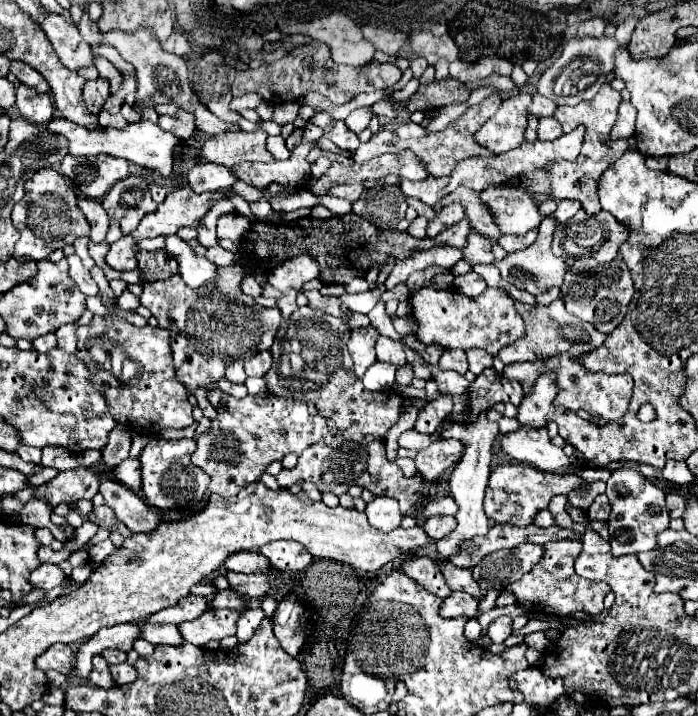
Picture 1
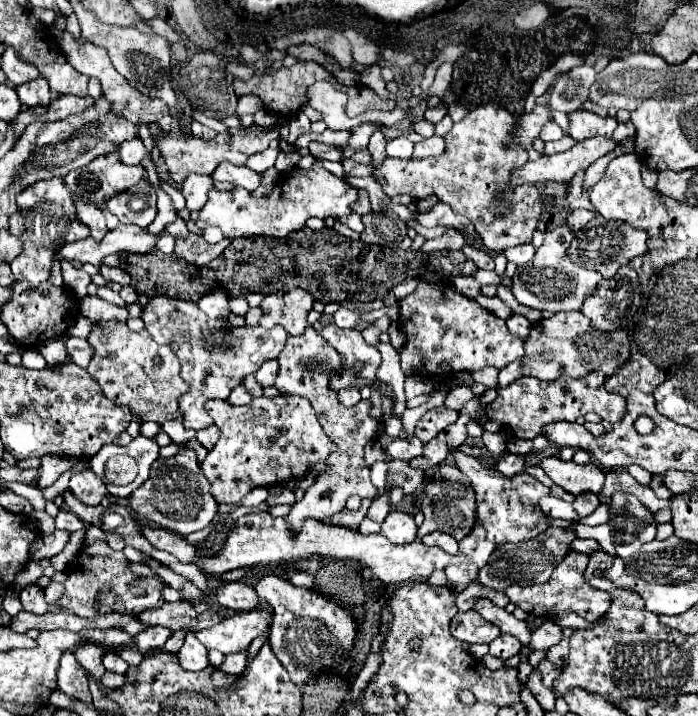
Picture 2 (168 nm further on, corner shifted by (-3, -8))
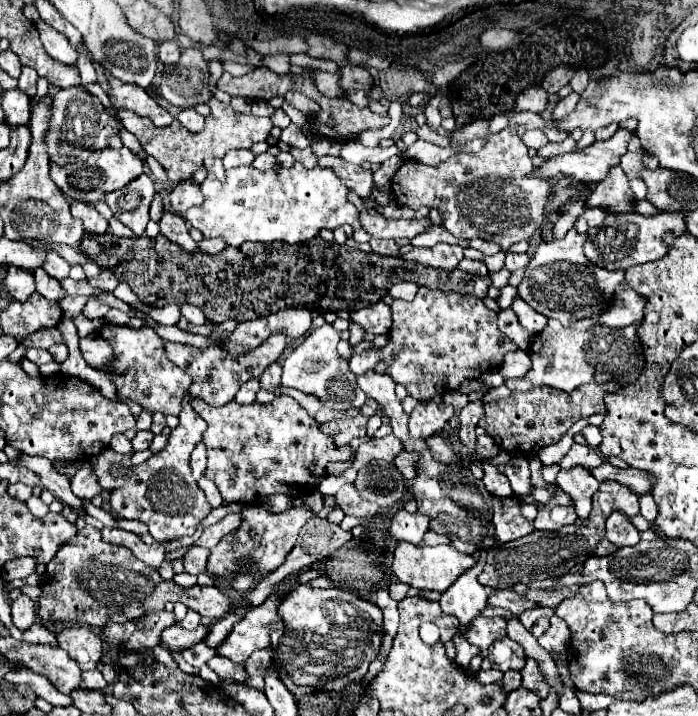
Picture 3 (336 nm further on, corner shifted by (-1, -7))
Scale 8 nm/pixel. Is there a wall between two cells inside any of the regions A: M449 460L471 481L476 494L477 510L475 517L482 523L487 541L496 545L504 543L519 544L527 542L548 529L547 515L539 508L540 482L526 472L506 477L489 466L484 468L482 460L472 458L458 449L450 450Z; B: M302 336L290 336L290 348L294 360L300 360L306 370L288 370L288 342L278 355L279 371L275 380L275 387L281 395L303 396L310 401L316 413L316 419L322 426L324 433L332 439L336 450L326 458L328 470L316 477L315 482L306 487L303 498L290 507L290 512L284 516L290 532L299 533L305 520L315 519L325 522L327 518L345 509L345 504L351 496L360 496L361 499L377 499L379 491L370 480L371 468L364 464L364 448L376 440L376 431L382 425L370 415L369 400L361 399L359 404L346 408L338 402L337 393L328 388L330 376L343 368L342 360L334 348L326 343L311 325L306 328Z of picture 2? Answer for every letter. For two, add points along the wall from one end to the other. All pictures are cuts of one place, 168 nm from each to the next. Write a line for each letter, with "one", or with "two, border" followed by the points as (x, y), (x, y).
A: one
B: one

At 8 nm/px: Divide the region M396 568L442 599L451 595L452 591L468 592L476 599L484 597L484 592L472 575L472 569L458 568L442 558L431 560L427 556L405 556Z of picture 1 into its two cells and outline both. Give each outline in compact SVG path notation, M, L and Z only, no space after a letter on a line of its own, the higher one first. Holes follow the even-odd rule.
M405 556L397 564L396 568L406 576L414 579L419 585L423 585L423 588L428 589L434 596L445 599L451 595L452 591L447 587L442 574L439 573L439 569L436 568L431 558L427 556Z
M434 558L432 561L451 591L468 592L468 595L474 596L476 599L483 599L484 592L475 582L472 569L458 568L442 558Z

